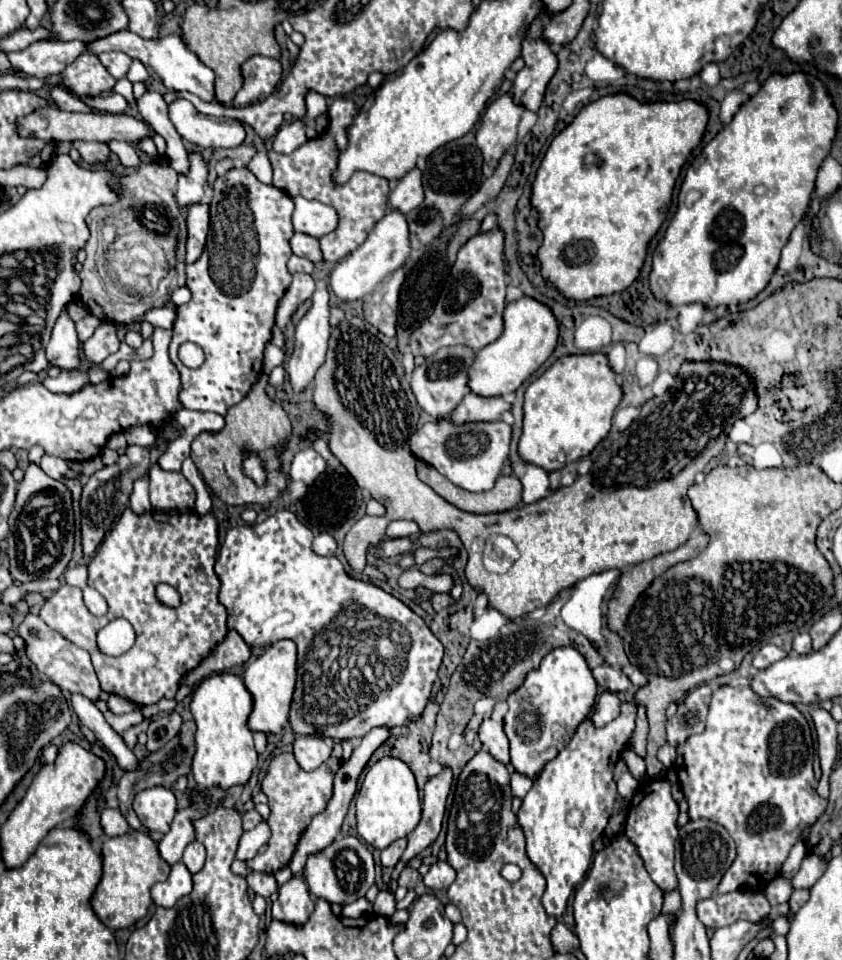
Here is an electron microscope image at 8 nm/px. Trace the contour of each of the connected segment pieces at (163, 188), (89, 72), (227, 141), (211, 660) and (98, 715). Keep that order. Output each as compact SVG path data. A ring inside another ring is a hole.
M150 162L142 164L138 170L120 176L116 182L110 183L121 196L120 202L124 208L132 206L134 202L140 204L156 204L166 210L168 216L182 222L180 206L176 204L174 190L176 190L178 174L166 162Z
M80 56L74 64L64 70L64 84L70 86L76 94L96 96L102 90L112 88L114 78L100 64L96 56Z
M188 100L170 104L170 120L184 140L202 148L236 148L246 140L238 120L200 114Z
M228 632L226 638L194 670L190 670L182 678L180 684L184 686L198 684L200 680L204 680L210 674L226 672L234 666L242 666L248 658L250 658L250 648L244 644L244 640L236 632Z
M74 692L74 694L70 694L70 704L72 704L78 720L86 728L90 728L94 732L96 740L100 740L100 744L104 744L116 756L116 762L120 764L122 770L134 770L138 766L138 760L134 758L132 750L128 750L124 740L110 728L110 724L104 720L102 712L86 696Z

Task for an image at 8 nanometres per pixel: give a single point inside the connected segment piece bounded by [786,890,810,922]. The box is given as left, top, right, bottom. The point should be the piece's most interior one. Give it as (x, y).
(800, 897)

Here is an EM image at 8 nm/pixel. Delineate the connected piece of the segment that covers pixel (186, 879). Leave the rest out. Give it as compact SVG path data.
M176 862L168 880L152 886L152 901L156 906L172 908L178 898L186 896L192 890L192 874L184 868L184 862Z

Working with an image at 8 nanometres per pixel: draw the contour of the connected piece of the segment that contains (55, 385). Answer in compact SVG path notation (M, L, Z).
M62 372L58 378L44 378L42 384L54 392L72 392L76 390L76 378L70 372Z

